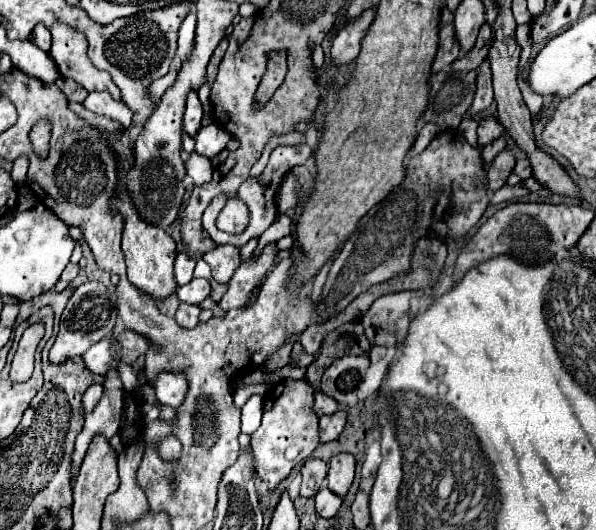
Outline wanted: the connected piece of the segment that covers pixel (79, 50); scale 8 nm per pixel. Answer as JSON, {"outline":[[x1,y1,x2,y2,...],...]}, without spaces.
{"outline":[[55,22,51,26,53,44,49,50,49,56,55,60,59,74,73,78,77,84,83,84,89,92,93,90,107,90,113,100,121,100,119,88,111,80,111,76,103,70,97,70,91,60,87,58,87,38,77,28,71,28,69,24]]}

